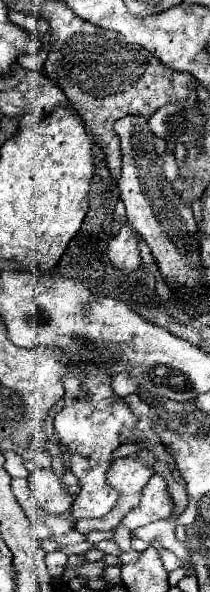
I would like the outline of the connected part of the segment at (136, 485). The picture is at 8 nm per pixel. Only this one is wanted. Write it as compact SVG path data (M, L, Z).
M126 456L126 458L114 460L106 474L106 482L120 494L116 506L104 518L80 520L76 522L74 528L80 534L86 534L90 530L114 530L120 524L120 520L138 504L140 492L148 484L152 474L154 472L148 470L148 466L144 466L136 458Z

